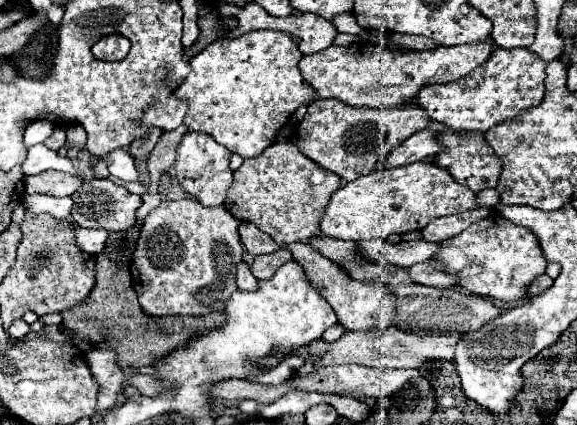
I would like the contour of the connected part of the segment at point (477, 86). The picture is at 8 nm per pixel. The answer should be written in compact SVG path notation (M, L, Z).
M496 47L490 57L478 69L474 69L474 73L468 73L454 83L426 85L418 93L418 103L428 111L434 121L440 121L450 129L472 129L486 133L490 127L510 121L518 113L542 103L542 97L546 93L546 65L548 63L542 61L542 57L528 49Z

